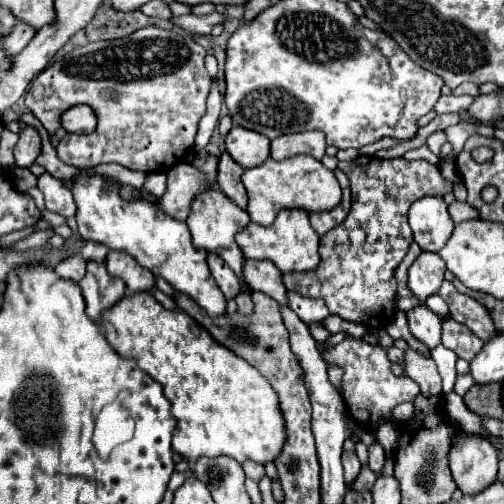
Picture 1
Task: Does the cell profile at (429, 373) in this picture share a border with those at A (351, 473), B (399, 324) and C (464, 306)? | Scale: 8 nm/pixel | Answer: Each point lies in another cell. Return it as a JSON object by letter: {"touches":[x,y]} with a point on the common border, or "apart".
{"A":"apart","B":{"touches":[419,351]},"C":"apart"}

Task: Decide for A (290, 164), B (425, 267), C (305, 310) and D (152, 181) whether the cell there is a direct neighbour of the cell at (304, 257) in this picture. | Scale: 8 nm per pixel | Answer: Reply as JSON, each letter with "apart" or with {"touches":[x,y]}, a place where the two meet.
{"A":{"touches":[276,216]},"B":"apart","C":"apart","D":"apart"}

